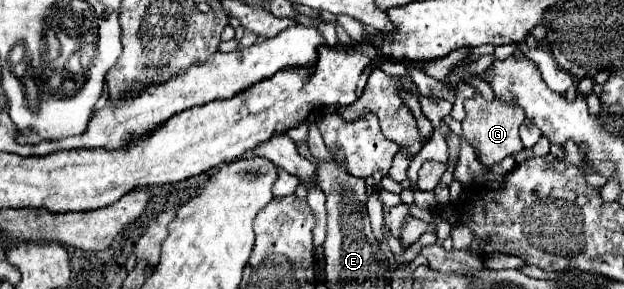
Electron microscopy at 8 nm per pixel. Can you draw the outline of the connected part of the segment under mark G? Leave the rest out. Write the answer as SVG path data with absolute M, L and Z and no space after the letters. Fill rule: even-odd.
M477 95L473 99L465 99L465 111L467 117L463 119L463 135L475 147L479 161L483 165L495 165L507 155L523 149L519 139L519 125L525 117L521 109L511 109L511 105L503 105L499 99L489 103L481 95Z

